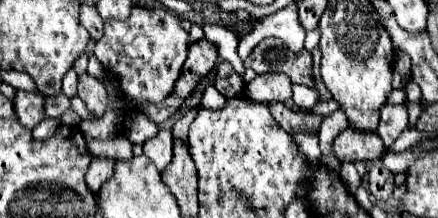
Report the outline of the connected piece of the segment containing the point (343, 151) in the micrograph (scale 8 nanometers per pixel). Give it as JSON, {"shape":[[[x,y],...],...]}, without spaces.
{"shape":[[[346,128],[332,142],[332,152],[338,162],[368,162],[384,154],[384,142],[378,134],[356,134],[356,130]]]}

